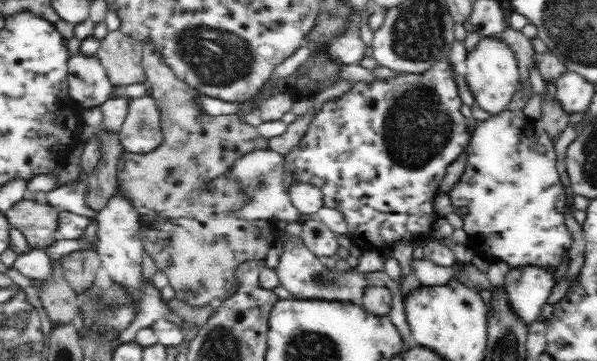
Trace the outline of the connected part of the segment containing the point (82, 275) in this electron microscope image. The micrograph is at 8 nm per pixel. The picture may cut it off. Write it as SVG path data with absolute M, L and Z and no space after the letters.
M74 251L61 258L64 274L70 287L82 296L94 283L94 277L101 267L96 251Z

